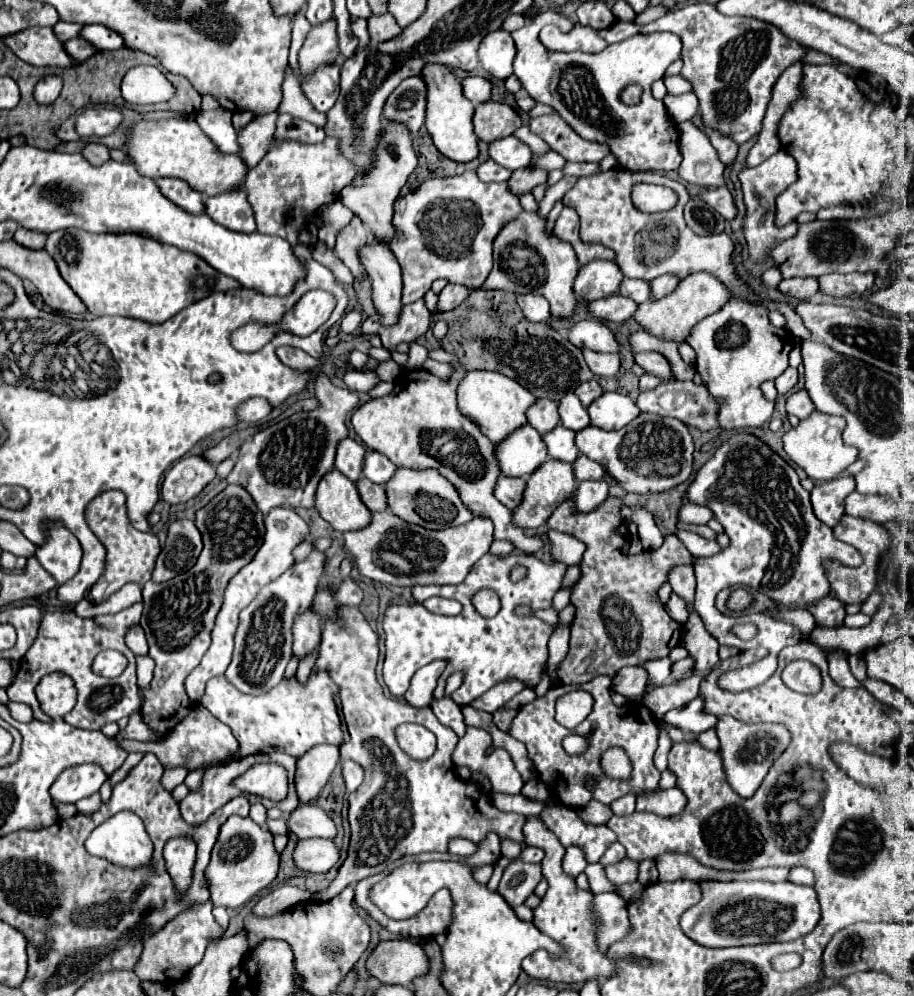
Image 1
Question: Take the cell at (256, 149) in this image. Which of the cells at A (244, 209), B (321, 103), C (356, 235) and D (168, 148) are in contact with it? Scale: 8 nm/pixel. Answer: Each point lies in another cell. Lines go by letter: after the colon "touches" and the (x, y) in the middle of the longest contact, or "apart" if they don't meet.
A: apart
B: apart
C: apart
D: touches (244, 160)

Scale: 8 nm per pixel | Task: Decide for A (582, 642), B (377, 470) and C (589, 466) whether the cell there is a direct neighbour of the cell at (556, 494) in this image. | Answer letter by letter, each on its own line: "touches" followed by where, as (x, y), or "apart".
A: touches (557, 507)
B: apart
C: touches (574, 474)

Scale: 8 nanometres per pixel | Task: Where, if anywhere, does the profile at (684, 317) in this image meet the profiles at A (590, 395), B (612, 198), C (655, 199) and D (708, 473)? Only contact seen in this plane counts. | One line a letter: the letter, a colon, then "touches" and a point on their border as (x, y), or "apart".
A: apart
B: touches (711, 274)
C: apart
D: apart

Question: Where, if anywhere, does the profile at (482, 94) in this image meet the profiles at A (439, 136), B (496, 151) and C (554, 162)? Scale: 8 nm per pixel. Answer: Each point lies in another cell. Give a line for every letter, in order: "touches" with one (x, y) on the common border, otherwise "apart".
A: touches (465, 95)
B: apart
C: apart

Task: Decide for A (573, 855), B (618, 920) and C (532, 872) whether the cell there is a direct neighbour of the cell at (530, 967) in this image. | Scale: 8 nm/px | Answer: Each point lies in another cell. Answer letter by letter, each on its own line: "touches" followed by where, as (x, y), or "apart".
A: touches (563, 867)
B: touches (597, 940)
C: touches (541, 870)

